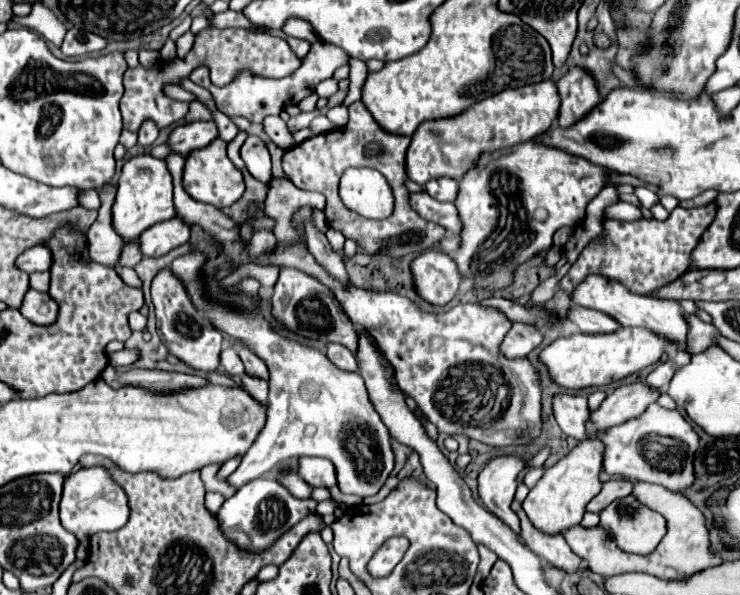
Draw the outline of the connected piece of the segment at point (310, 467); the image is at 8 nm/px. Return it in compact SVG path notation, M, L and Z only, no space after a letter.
M300 458L298 460L298 474L312 486L336 486L336 468L326 458Z

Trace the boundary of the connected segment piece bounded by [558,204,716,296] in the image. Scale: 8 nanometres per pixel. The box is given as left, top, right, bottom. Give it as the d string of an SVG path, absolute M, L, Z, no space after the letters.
M708 204L702 208L676 208L668 220L638 220L638 222L624 222L624 220L606 220L604 228L604 242L594 240L578 260L570 266L568 274L558 284L568 296L572 296L572 288L584 280L588 274L600 272L600 276L608 276L610 280L620 280L630 292L648 294L658 286L664 286L678 278L678 274L688 270L690 252L698 244L700 234L710 226L714 220L716 206Z

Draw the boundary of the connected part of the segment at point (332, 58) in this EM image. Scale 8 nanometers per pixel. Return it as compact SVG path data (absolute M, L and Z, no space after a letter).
M316 40L311 45L308 54L302 58L300 68L296 72L292 72L290 76L286 76L286 78L258 78L244 70L229 85L218 87L210 82L208 68L204 68L204 64L200 64L200 68L194 68L192 70L190 80L194 84L204 86L206 90L210 90L210 94L214 96L214 102L216 102L218 110L222 110L226 116L244 116L250 122L262 122L266 116L280 114L288 104L298 104L304 96L312 94L314 92L314 86L318 82L330 78L334 74L334 70L338 66L342 66L342 64L348 64L348 54L342 48L332 46L332 44L324 42L324 40Z

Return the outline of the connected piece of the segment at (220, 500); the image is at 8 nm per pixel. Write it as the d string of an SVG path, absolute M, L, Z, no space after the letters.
M207 492L205 495L205 506L211 512L216 514L224 503L224 497L217 492Z

